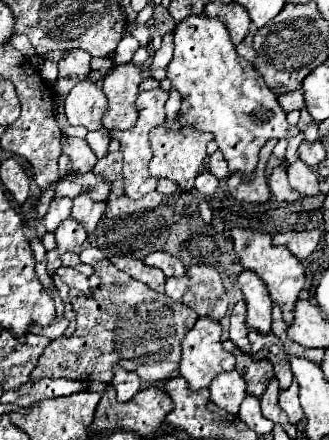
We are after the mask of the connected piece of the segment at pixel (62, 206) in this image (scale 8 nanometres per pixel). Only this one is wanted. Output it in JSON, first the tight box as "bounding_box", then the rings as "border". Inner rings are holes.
{"bounding_box":[44,198,72,232],"border":[[[54,198],[52,204],[50,204],[50,210],[48,210],[46,218],[44,218],[46,228],[50,232],[54,232],[70,216],[70,208],[72,208],[72,200],[70,198]]]}

